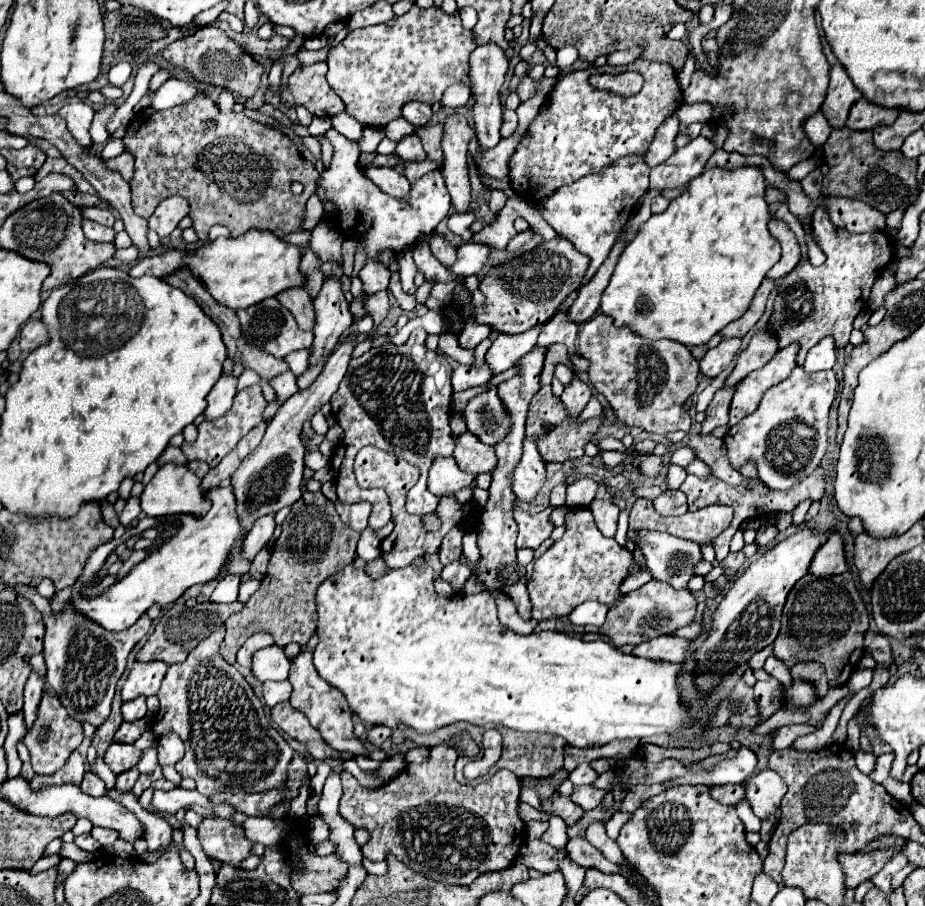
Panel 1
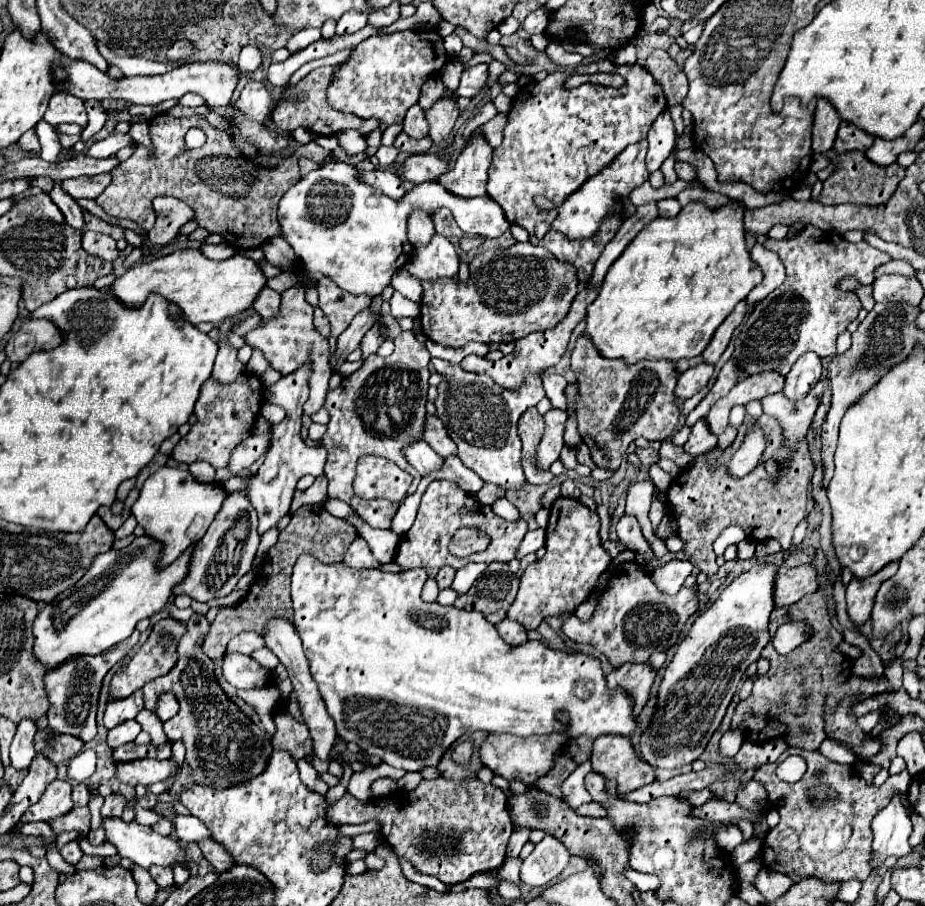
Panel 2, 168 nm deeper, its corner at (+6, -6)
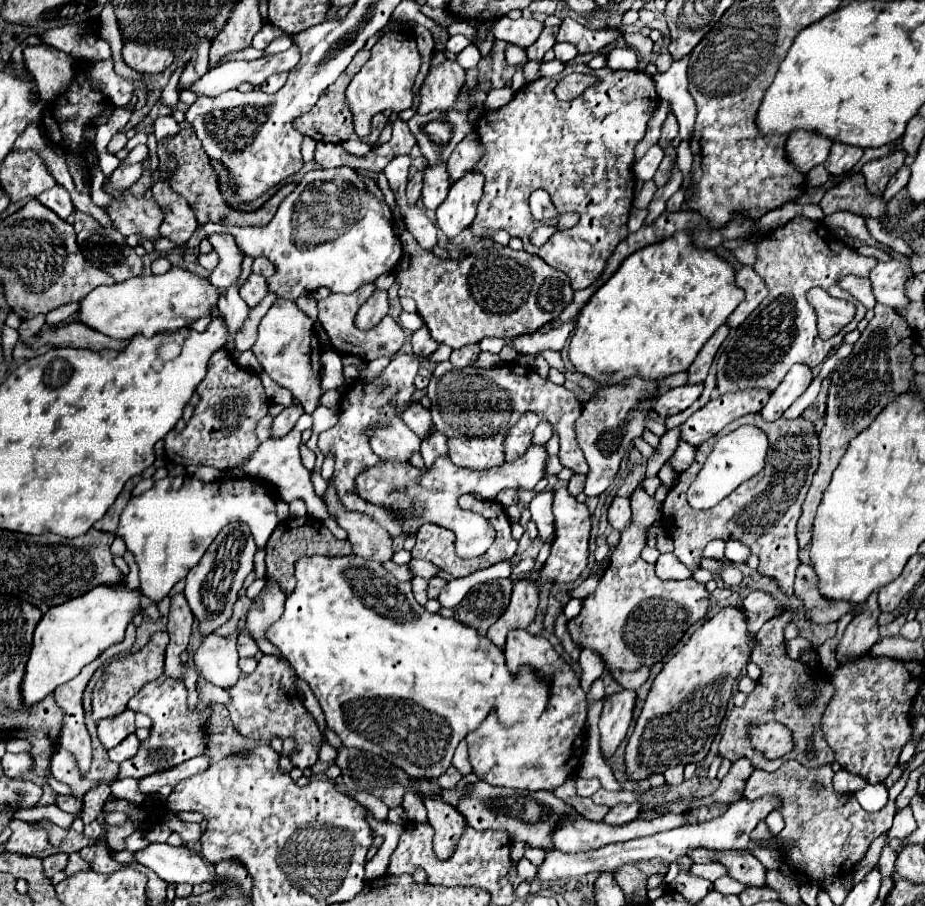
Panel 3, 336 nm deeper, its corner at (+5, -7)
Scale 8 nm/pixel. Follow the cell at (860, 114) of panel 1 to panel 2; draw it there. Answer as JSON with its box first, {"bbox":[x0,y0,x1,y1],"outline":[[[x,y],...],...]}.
{"bbox":[834,122,874,154],"outline":[[[842,122],[834,142],[834,152],[836,154],[846,154],[852,150],[866,152],[872,146],[872,142],[874,138],[870,134],[864,134],[864,130],[856,130],[856,126],[848,126]]]}

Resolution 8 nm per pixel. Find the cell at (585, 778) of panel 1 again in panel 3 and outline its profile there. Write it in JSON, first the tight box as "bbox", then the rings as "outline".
{"bbox":[577,779,601,797],"outline":[[[579,779],[577,781],[577,793],[581,797],[591,797],[595,791],[601,789],[601,783],[599,779]]]}

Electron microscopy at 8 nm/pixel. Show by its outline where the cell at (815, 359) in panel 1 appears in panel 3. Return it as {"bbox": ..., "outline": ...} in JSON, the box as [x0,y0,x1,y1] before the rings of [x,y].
{"bbox":[761,363,813,421],"outline":[[[803,363],[795,365],[785,379],[781,381],[781,385],[771,393],[769,403],[761,409],[761,415],[765,417],[765,421],[775,421],[781,417],[781,413],[795,401],[799,399],[805,389],[811,385],[813,381],[813,371],[809,371],[809,367],[805,367]]]}

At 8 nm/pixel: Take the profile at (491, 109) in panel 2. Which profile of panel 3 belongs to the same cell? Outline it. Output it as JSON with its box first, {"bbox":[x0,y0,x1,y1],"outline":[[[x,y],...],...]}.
{"bbox":[485,87,515,111],"outline":[[[501,87],[501,89],[491,89],[489,95],[487,95],[487,101],[485,101],[485,109],[487,111],[497,111],[501,109],[503,105],[507,105],[511,99],[513,99],[515,91],[511,87]]]}

